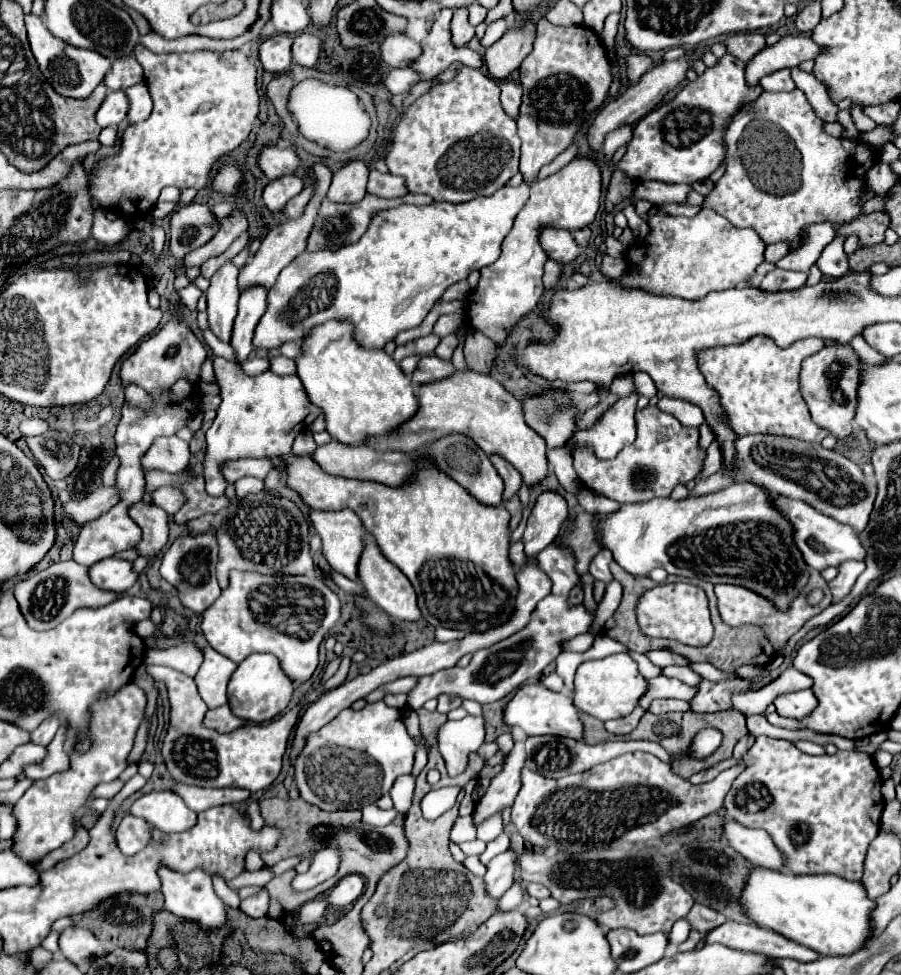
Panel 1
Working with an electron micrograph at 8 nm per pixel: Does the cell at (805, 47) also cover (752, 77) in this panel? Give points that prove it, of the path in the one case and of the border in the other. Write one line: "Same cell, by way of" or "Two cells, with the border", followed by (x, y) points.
Same cell, by way of (798, 40)

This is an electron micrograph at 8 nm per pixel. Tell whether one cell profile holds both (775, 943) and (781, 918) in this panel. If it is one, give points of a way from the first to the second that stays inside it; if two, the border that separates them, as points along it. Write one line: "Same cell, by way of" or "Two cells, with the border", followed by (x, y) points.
Two cells, with the border (750, 923), (755, 923), (758, 927), (778, 932), (781, 936), (801, 946), (811, 948), (811, 950), (822, 954), (822, 956)

